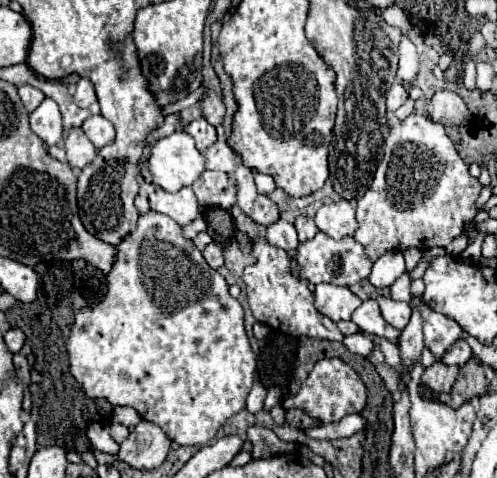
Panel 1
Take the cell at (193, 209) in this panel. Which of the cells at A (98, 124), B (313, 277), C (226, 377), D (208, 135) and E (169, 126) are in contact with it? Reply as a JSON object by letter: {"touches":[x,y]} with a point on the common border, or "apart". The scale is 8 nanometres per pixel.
{"A":"apart","B":"apart","C":{"touches":[167,216]},"D":"apart","E":"apart"}

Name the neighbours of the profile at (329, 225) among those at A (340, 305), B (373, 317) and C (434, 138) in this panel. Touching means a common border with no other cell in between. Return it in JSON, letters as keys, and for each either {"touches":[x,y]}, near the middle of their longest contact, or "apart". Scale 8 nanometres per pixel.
{"A":"apart","B":"apart","C":{"touches":[355,218]}}

